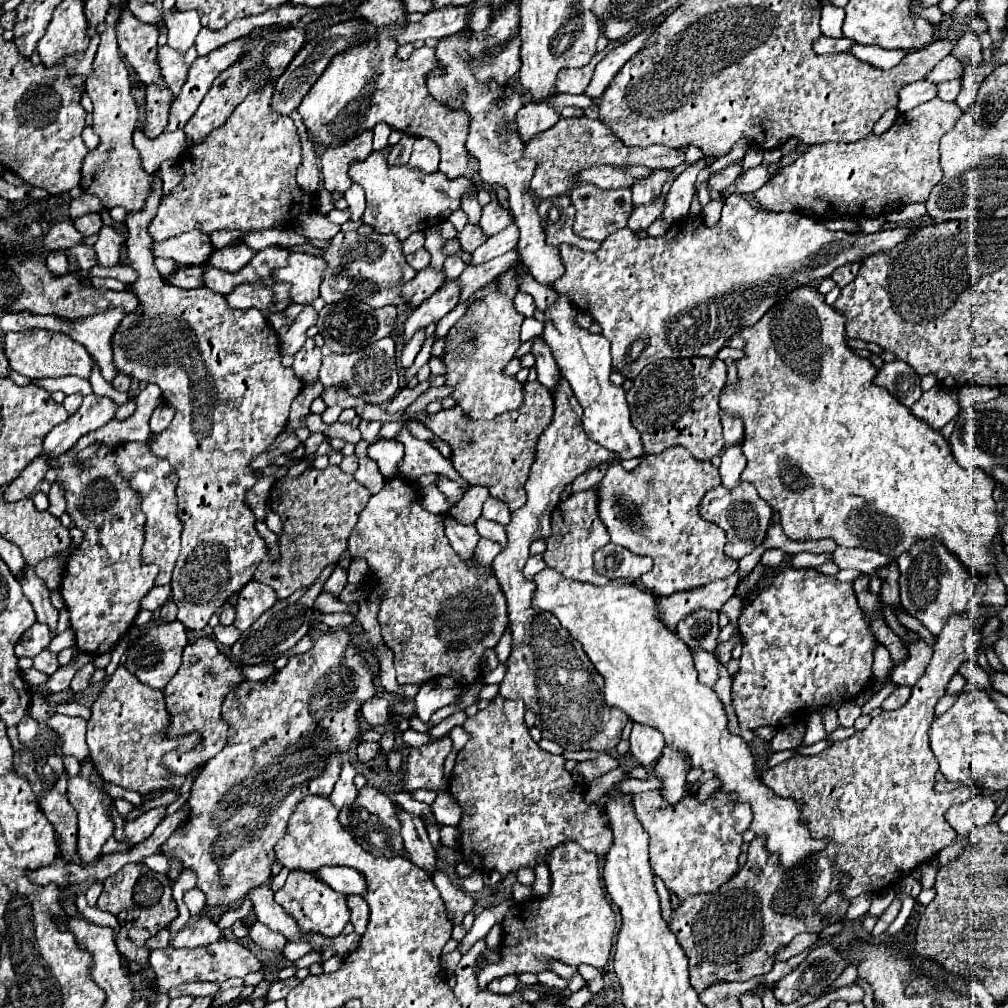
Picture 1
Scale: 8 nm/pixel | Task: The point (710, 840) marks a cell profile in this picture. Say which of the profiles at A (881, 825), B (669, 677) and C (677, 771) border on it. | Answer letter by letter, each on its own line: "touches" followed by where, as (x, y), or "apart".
A: touches (711, 891)
B: touches (750, 809)
C: touches (668, 804)

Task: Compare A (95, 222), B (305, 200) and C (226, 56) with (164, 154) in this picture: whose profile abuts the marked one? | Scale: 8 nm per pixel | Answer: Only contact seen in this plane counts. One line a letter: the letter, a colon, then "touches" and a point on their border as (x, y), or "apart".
A: apart
B: touches (183, 151)
C: touches (172, 131)

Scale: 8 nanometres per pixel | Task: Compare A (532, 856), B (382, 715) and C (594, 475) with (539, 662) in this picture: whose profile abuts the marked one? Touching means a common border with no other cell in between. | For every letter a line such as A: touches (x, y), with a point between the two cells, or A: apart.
A: touches (514, 698)
B: apart
C: touches (589, 469)

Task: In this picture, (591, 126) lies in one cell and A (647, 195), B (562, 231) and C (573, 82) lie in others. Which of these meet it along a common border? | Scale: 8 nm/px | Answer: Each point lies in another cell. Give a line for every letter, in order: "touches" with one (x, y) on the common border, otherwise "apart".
A: touches (661, 169)
B: touches (554, 197)
C: apart

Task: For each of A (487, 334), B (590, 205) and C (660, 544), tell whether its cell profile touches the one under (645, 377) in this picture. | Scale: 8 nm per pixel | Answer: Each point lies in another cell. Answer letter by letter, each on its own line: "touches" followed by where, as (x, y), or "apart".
A: apart
B: apart
C: touches (685, 448)

